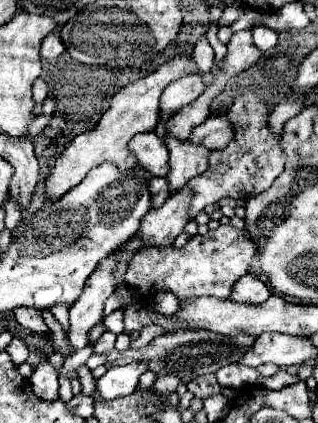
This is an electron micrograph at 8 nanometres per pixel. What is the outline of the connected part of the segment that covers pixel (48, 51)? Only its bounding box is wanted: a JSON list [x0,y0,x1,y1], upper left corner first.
[41,34,65,60]

